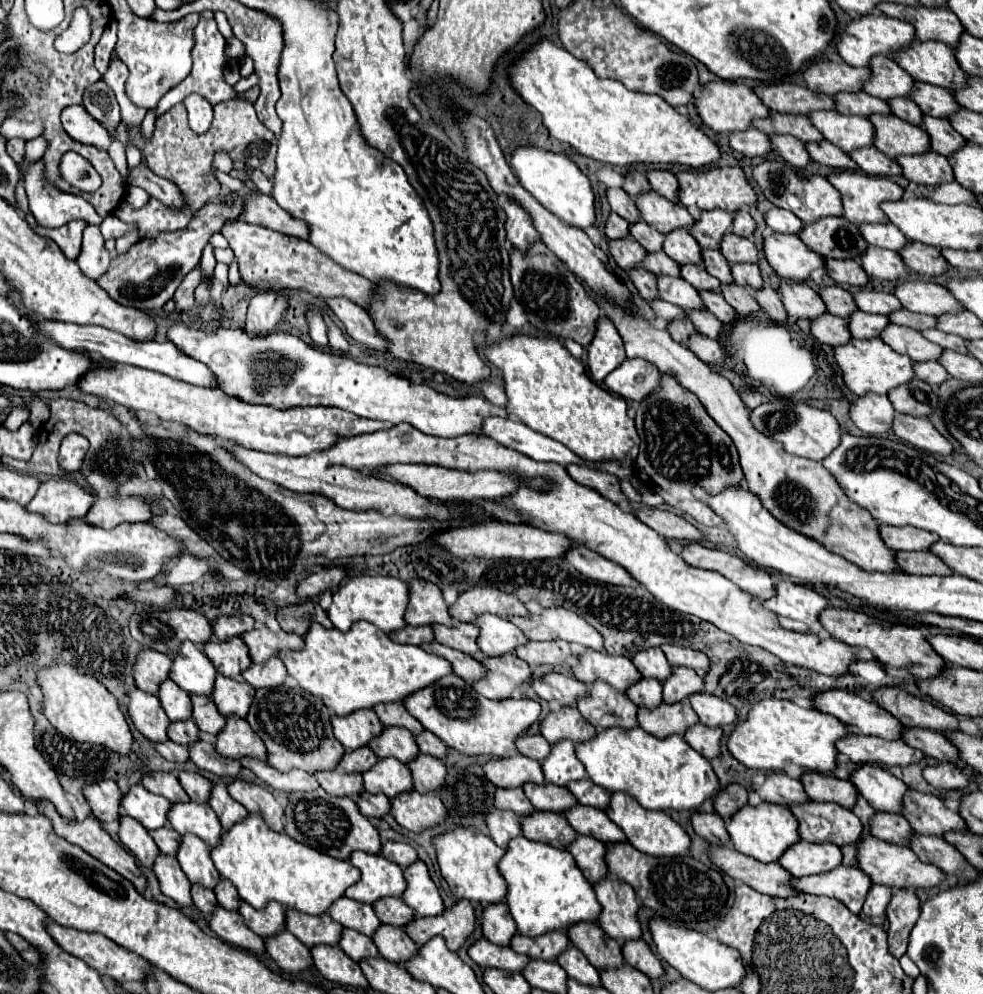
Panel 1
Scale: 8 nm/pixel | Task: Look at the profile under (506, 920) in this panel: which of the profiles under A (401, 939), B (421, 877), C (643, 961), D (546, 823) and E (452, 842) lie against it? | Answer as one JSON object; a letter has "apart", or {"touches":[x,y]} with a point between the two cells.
{"A":"apart","B":"apart","C":"apart","D":"apart","E":{"touches":[494,903]}}

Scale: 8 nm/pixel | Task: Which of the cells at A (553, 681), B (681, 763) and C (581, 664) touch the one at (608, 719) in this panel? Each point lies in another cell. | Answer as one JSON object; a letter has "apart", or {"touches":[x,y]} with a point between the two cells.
{"A":{"touches":[582,695]},"B":{"touches":[618,727]},"C":{"touches":[607,684]}}

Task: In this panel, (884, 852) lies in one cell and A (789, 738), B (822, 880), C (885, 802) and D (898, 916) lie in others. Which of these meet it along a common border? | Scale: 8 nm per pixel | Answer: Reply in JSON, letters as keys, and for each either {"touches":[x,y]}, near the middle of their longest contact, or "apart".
{"A":"apart","B":{"touches":[865,873]},"C":"apart","D":{"touches":[905,888]}}

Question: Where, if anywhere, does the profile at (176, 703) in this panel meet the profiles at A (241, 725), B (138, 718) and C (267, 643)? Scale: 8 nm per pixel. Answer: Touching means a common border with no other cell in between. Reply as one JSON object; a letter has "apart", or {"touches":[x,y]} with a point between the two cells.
{"A":"apart","B":{"touches":[162,708]},"C":"apart"}

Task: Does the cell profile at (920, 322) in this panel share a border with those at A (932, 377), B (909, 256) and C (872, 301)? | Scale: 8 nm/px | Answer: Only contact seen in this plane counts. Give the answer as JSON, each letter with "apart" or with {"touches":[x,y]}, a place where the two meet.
{"A":"apart","B":"apart","C":{"touches":[893,311]}}

